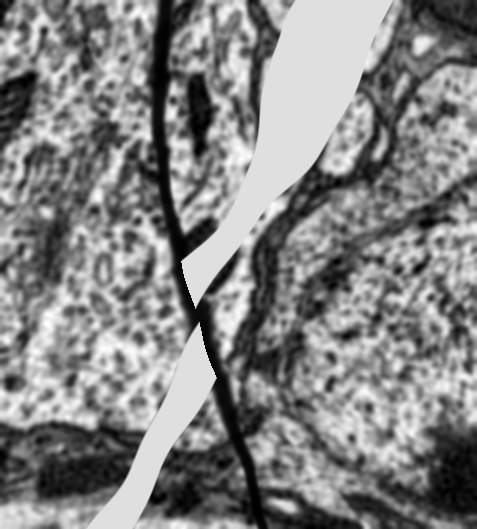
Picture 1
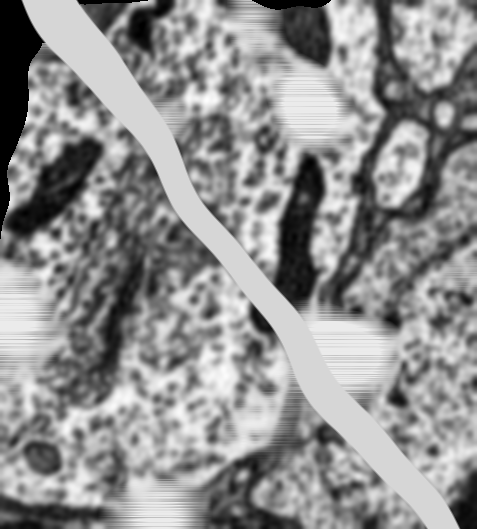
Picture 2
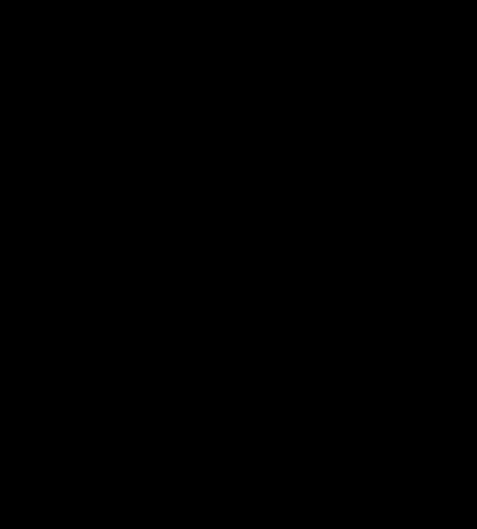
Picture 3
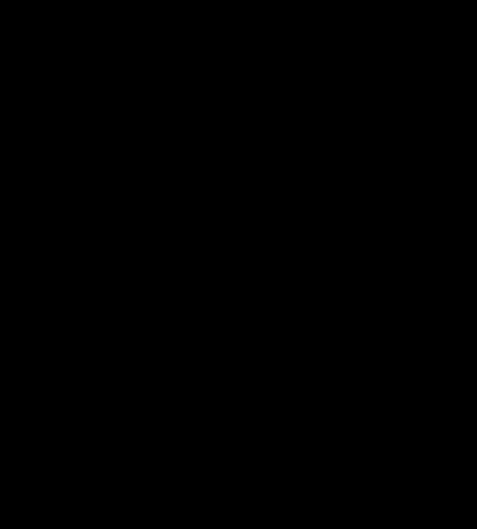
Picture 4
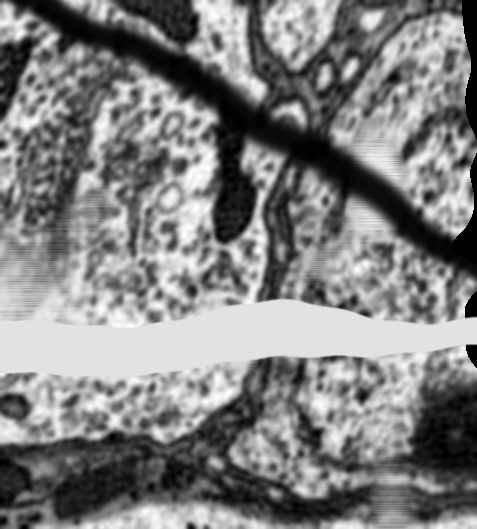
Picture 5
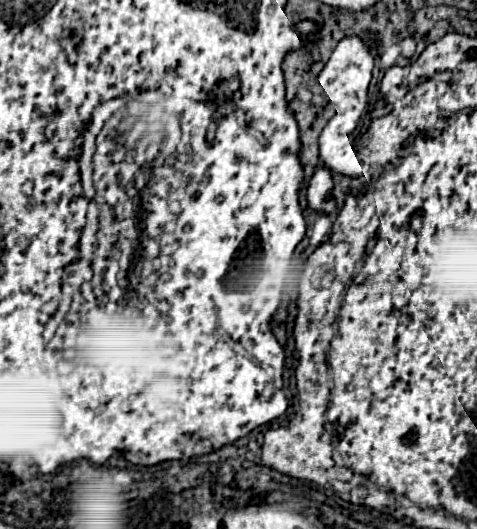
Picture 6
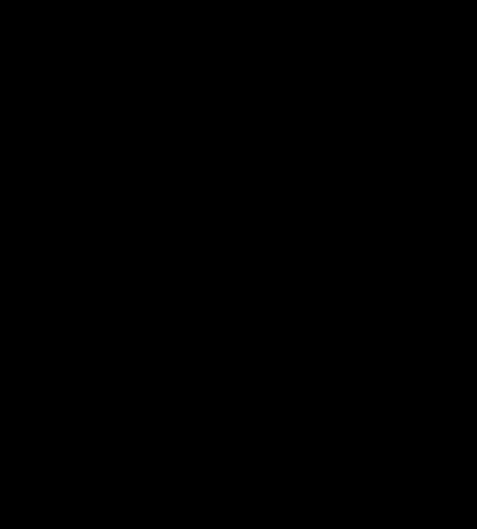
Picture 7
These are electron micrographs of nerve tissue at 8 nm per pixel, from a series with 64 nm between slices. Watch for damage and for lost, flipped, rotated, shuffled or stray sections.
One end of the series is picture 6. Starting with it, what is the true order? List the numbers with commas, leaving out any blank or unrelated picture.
6, 2, 5, 1

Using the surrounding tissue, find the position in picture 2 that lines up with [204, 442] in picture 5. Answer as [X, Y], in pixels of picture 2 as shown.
[225, 492]

